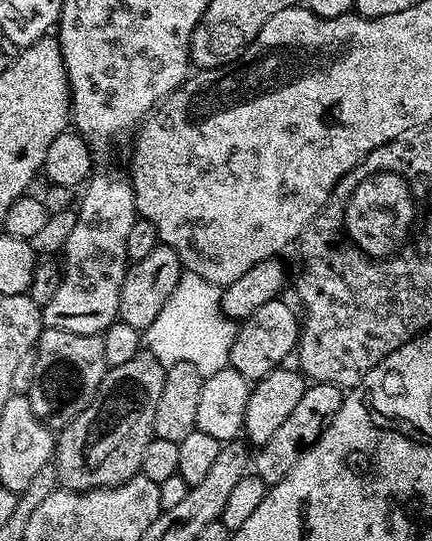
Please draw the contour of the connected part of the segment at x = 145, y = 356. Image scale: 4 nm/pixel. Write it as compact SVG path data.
M141 349L132 360L119 366L107 369L104 380L96 392L96 396L67 426L62 427L56 438L52 465L58 472L58 481L67 490L81 492L84 490L98 490L101 486L119 486L132 476L140 473L144 451L155 438L154 421L156 420L156 404L160 401L160 392L164 389L166 367L152 356L148 349Z

